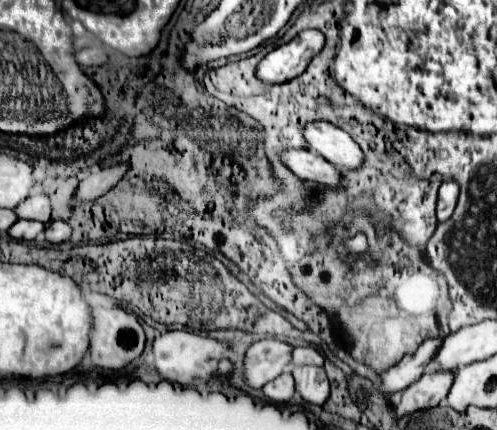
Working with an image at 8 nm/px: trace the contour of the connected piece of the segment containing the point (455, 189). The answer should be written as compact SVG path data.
M453 178L445 180L439 188L439 198L437 198L437 220L439 222L447 220L453 214L457 196L459 196L459 184Z

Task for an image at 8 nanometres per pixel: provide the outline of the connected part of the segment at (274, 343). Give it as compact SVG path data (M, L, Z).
M257 340L249 346L243 360L243 378L251 388L261 388L269 380L275 380L281 372L285 372L285 364L289 364L291 346L279 340Z

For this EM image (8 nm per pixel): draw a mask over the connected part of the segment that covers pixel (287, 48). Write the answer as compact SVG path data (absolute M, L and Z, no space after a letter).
M303 30L291 42L271 50L255 70L255 76L265 84L283 84L305 72L309 60L321 50L323 36L317 30Z

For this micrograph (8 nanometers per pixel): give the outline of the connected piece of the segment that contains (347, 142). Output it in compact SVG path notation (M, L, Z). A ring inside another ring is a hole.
M315 120L305 124L303 138L309 150L321 154L337 168L357 168L357 164L361 162L361 150L353 142L353 138L331 122Z

